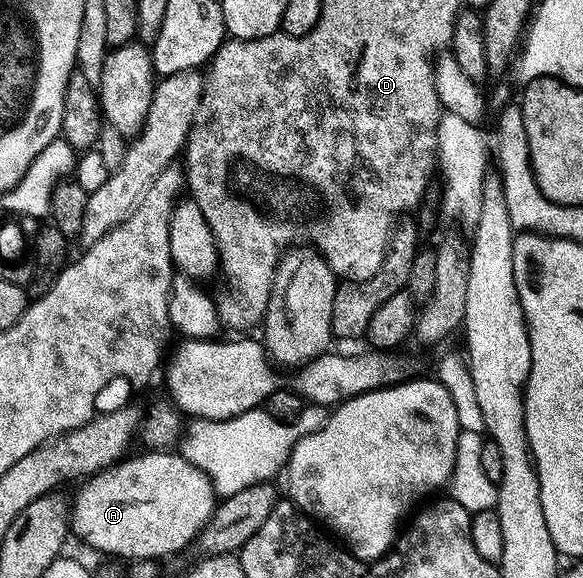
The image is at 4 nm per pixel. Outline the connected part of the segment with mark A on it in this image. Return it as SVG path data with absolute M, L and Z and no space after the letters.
M143 452L147 454L139 454L136 458L132 456L124 457L122 460L115 463L113 466L107 467L105 470L99 471L98 474L90 475L82 483L83 486L75 494L75 499L71 498L69 502L69 530L74 537L85 544L91 545L93 548L100 551L103 556L109 554L116 554L119 558L127 558L126 560L134 559L156 559L163 560L170 554L175 554L178 550L183 550L187 545L194 543L198 539L199 532L202 530L204 524L211 519L211 514L214 512L217 505L217 495L215 490L211 487L211 481L198 470L188 458L184 458L179 452Z

